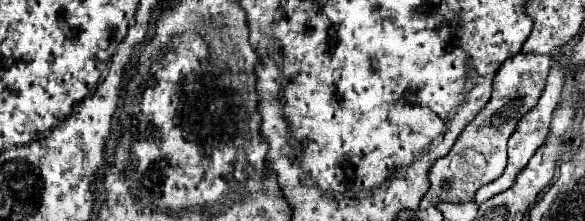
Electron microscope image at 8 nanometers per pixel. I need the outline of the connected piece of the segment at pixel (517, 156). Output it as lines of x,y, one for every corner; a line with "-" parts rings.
555,53
555,55
553,55
553,67
551,67
551,71
549,71
547,85
545,85
545,89
543,89
543,95
541,95
539,103
533,107
533,111
529,111
529,113
527,113
527,115
519,121
517,131
515,131
515,133
511,135
511,139
509,139
509,163
507,163
507,167
505,167
503,175
501,175
499,179
495,179
493,183
485,185
483,189
479,189
479,191
475,193
475,199
473,199
473,201
475,201
477,205
481,205
481,203
489,201
491,197
495,197
497,193
503,193
505,189
509,189
509,187
515,183
517,173
521,173
521,171
525,169
525,165
529,163
529,159
537,153
537,149
539,149
539,147
543,145
543,141
547,139
547,133
549,133
549,123
551,123
553,111
557,109
557,103
559,103
559,99
561,99
561,91
563,91
565,77
567,77
567,73
565,73
565,71
561,71
559,61
561,61
561,57
557,57
557,53

